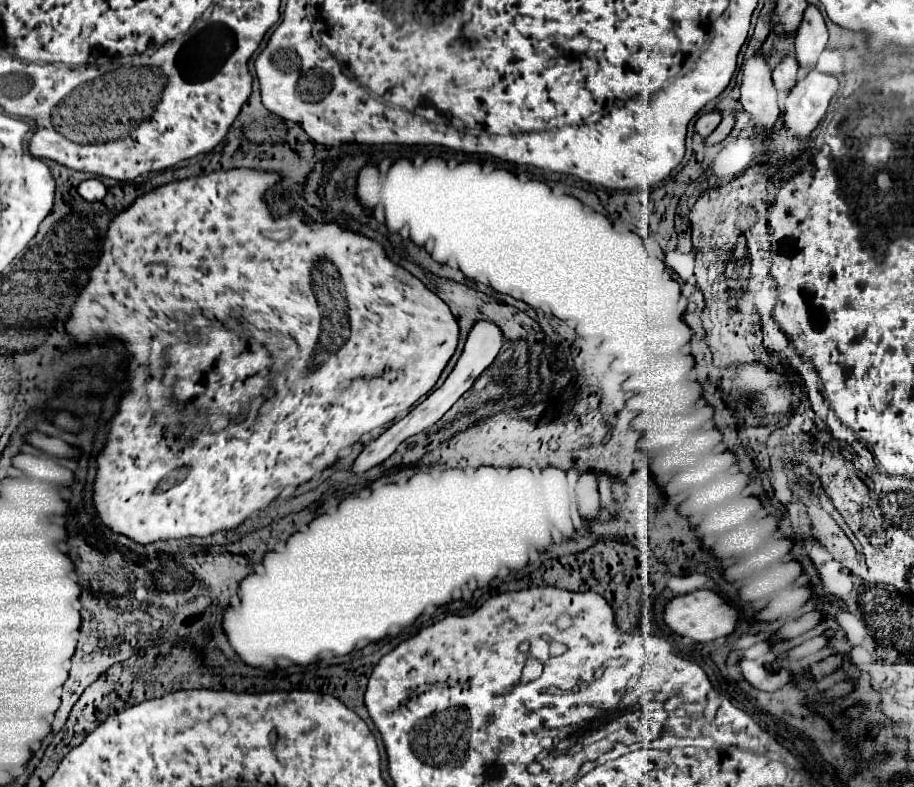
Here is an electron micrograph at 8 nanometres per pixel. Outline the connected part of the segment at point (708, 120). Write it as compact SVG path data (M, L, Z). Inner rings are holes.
M719 112L701 114L697 118L697 122L695 122L695 130L697 130L697 134L701 134L705 138L705 136L709 136L719 126L719 122L721 122L721 114Z

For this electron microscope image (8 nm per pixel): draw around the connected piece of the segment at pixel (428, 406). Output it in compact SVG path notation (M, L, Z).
M479 320L479 322L475 322L473 330L471 330L469 336L467 336L463 354L459 356L459 360L457 360L453 372L449 374L449 378L445 380L445 384L443 384L441 388L433 390L423 402L419 402L405 418L397 420L397 422L395 422L387 432L383 432L377 440L369 442L369 444L363 448L363 452L357 456L357 460L355 460L353 468L351 468L353 474L367 472L369 468L381 464L383 460L387 460L387 458L397 450L397 446L399 446L403 440L407 440L409 436L419 434L419 432L423 432L427 426L435 424L435 422L475 384L475 380L483 374L483 370L493 364L493 360L499 356L499 352L501 352L501 348L503 348L503 344L505 344L505 334L503 334L503 330L499 328L497 322L491 322L491 320Z

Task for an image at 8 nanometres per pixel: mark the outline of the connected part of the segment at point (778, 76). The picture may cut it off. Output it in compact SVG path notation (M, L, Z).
M787 54L787 58L783 58L783 62L779 62L779 66L773 70L775 88L779 88L779 90L793 88L795 86L797 68L799 68L799 64L795 62L795 56L793 54Z

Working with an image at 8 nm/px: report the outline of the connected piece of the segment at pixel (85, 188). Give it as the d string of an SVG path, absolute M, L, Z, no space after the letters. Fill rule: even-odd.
M89 178L89 180L81 182L77 190L79 190L79 194L81 194L85 200L89 200L89 202L103 200L103 198L105 198L105 194L107 194L107 190L105 190L103 182L99 182L99 180L95 180L95 178Z

